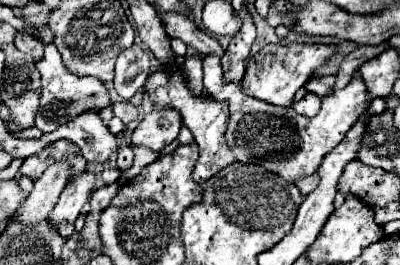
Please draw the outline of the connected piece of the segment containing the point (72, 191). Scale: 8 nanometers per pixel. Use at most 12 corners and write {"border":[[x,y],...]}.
{"border":[[84,170],[62,192],[50,222],[74,222],[96,174]]}

